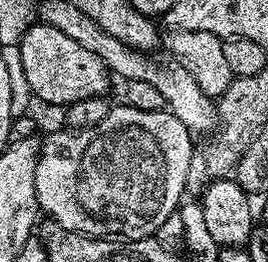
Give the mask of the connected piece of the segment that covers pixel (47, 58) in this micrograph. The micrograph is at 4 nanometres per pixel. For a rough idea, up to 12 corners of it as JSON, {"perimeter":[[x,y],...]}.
{"perimeter":[[59,28],[19,45],[29,93],[49,106],[100,98],[111,75]]}

